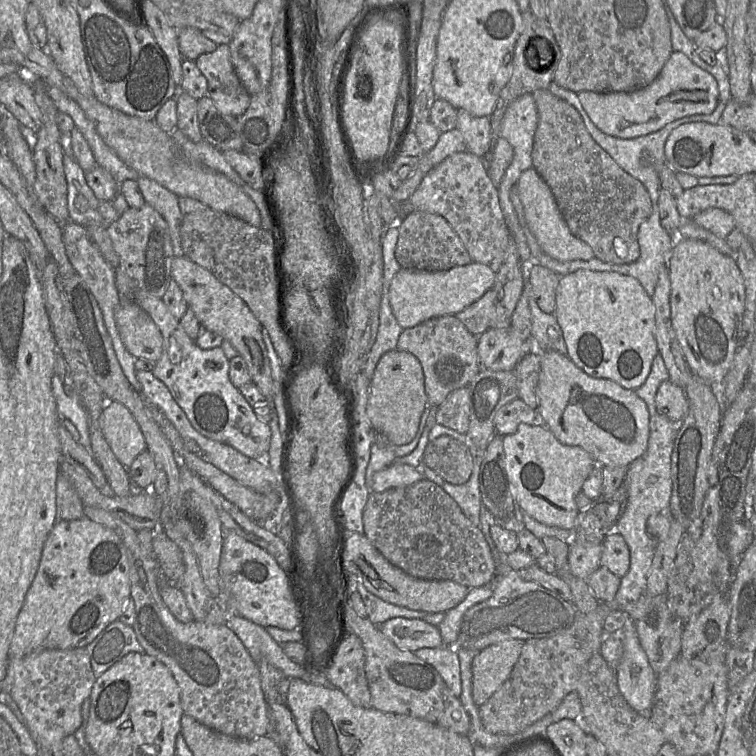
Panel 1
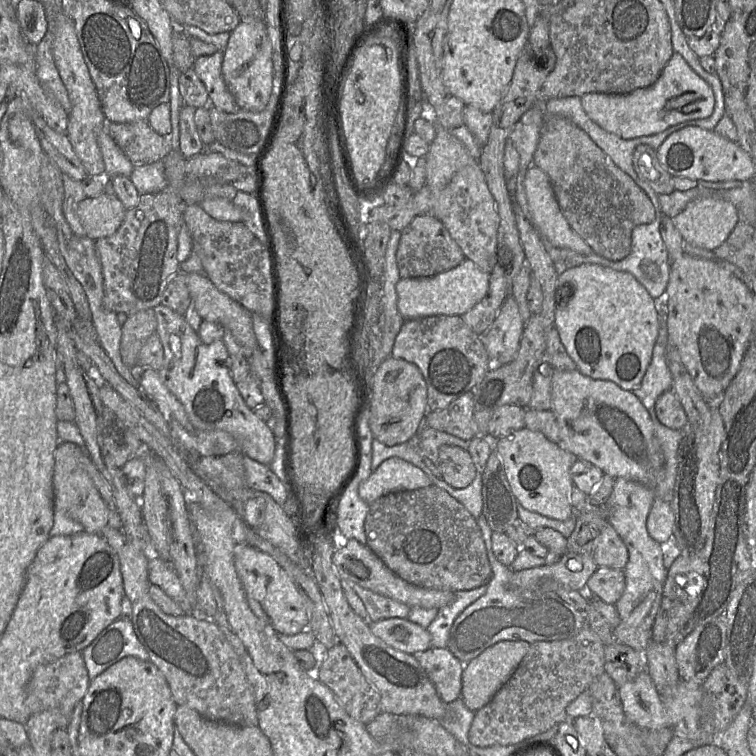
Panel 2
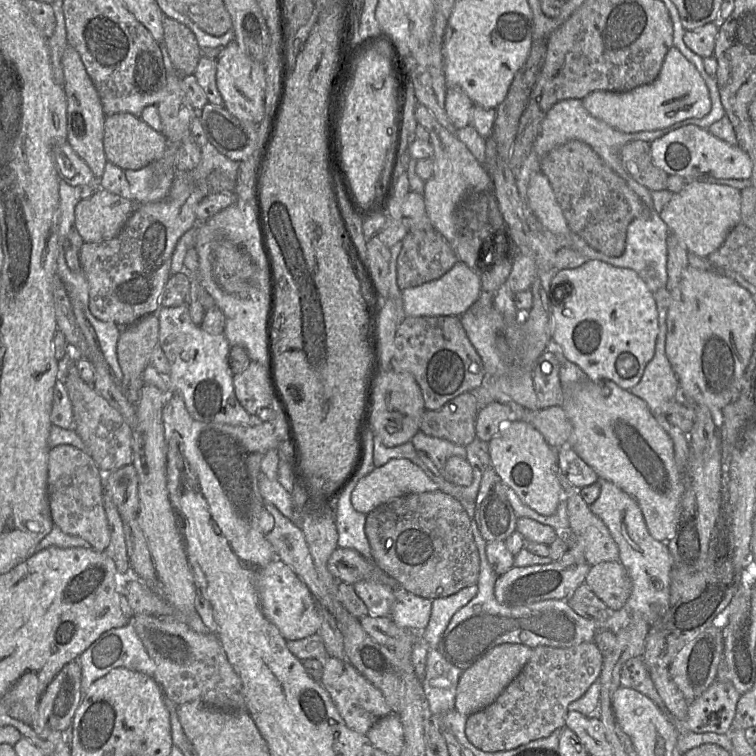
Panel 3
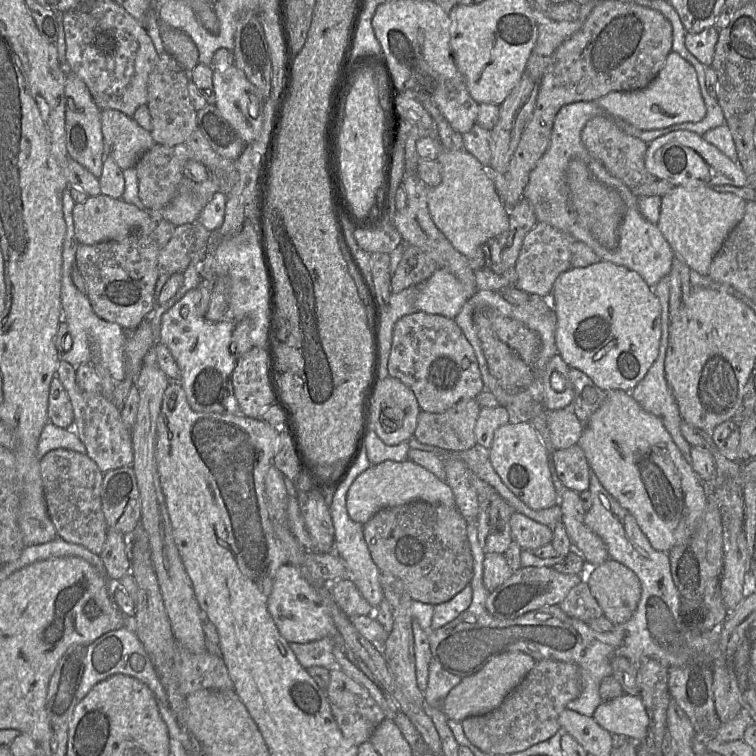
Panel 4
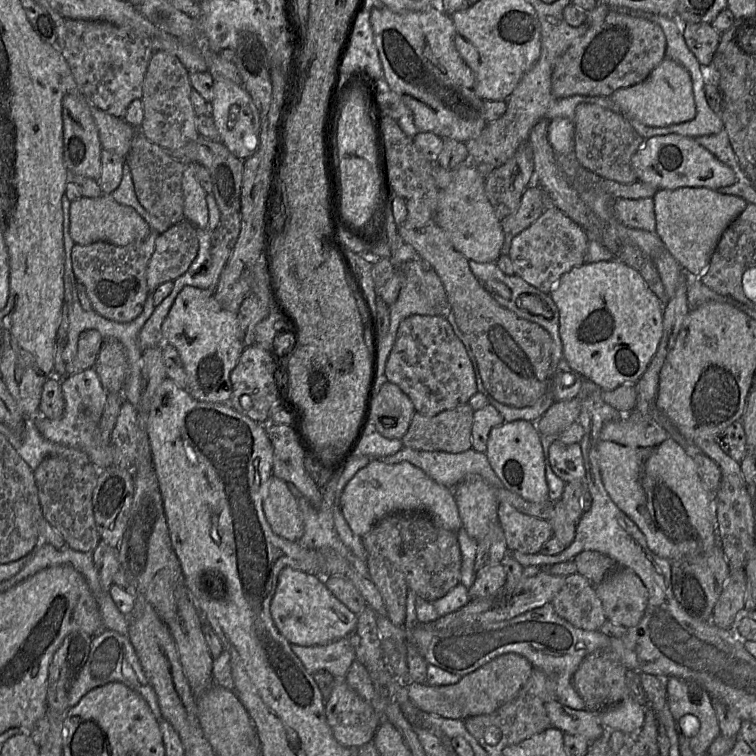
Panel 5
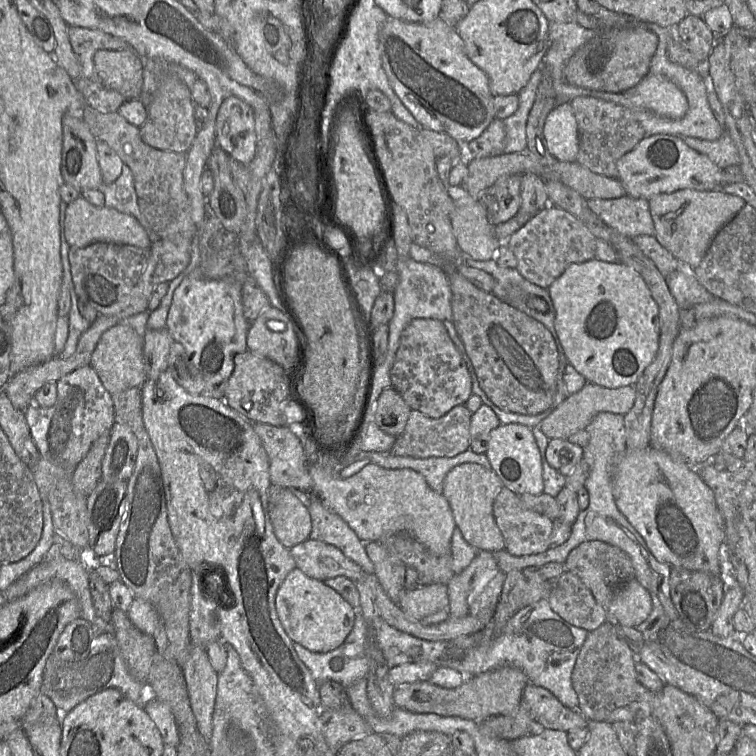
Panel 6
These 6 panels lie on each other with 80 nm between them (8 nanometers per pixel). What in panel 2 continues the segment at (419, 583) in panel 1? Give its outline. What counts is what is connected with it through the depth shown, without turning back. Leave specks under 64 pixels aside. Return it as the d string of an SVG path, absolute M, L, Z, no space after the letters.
M350 539L341 548L336 547L333 563L342 581L358 584L377 594L402 602L409 607L439 609L450 604L456 595L454 591L419 587L405 581L393 573L367 545L363 545L355 539Z

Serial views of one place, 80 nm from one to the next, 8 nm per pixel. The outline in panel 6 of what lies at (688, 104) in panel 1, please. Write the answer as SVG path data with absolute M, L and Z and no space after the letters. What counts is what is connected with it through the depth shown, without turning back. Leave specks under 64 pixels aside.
M648 74L628 92L638 105L661 117L679 119L688 111L685 94L663 77Z

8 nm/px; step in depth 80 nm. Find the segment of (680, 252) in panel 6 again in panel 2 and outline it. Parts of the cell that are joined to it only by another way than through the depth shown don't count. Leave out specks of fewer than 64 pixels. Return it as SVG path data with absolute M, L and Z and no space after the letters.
M704 196L691 201L672 221L685 241L715 250L737 225L739 213L719 196Z

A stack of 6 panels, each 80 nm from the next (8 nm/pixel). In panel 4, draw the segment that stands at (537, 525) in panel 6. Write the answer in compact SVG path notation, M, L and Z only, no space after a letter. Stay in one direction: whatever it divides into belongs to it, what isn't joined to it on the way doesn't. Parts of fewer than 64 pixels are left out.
M513 512L510 518L511 535L523 550L532 551L551 543L553 529L541 524L524 514Z

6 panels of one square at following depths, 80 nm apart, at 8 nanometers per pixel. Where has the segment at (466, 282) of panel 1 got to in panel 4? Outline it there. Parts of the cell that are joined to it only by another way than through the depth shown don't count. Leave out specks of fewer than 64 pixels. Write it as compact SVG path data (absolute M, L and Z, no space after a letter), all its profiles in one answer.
M438 268L430 278L417 285L415 310L454 319L468 300L463 284L448 269Z

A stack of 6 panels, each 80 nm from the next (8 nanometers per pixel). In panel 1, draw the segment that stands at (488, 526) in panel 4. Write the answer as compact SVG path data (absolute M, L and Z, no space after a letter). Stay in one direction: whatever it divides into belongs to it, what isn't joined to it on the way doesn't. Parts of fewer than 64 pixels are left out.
M495 433L490 440L481 463L479 485L482 503L494 519L494 524L519 533L525 528L522 509L515 500L504 466L503 436Z

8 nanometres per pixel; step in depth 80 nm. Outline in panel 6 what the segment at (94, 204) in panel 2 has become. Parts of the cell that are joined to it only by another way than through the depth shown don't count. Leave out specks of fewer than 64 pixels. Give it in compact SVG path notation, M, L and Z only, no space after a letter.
M82 196L68 203L63 232L70 247L84 248L95 242L131 245L143 249L151 247L147 231L135 217L106 206L96 207Z

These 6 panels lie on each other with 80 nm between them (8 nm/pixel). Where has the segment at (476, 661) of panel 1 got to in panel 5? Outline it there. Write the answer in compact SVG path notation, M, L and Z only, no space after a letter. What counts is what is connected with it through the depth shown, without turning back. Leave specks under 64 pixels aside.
M508 653L497 657L461 680L449 686L431 686L427 683L406 683L411 702L421 711L442 718L466 720L470 717L487 715L514 699L531 676L534 667L523 656Z

